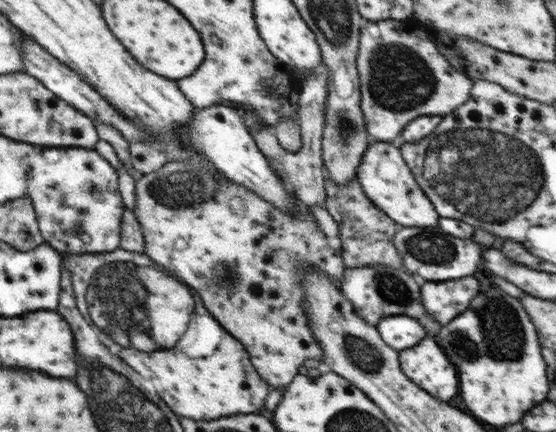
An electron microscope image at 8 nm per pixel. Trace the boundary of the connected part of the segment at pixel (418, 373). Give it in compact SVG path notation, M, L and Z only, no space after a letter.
M422 338L422 343L403 349L398 357L404 374L435 399L450 401L458 393L458 373L432 339Z

